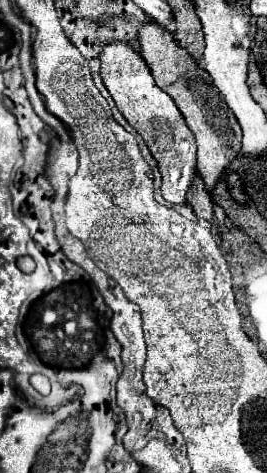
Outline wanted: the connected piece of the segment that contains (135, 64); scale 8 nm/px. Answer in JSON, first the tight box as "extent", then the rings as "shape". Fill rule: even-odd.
{"extent":[101,42,197,204],"shape":[[[113,42],[103,48],[101,54],[101,78],[105,88],[115,100],[119,112],[127,118],[127,122],[143,136],[147,148],[157,160],[157,168],[163,178],[163,198],[169,204],[187,204],[187,190],[197,174],[195,170],[195,136],[187,128],[185,118],[177,110],[173,98],[165,94],[159,86],[155,86],[153,76],[145,64],[145,60],[137,54],[133,46],[123,42]]]}

